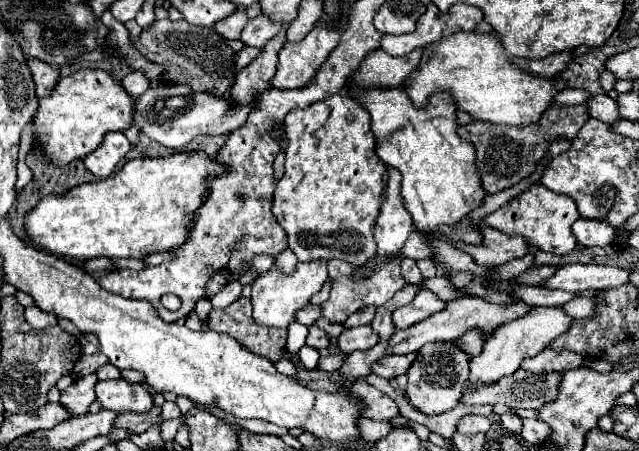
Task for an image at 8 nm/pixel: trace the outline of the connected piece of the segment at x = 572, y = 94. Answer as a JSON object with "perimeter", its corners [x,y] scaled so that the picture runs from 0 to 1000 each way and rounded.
{"perimeter":[[[886,195],[886,200],[879,200],[879,204],[870,213],[870,226],[867,226],[867,231],[905,231],[905,222],[920,222],[920,217],[926,217],[926,208],[917,204],[917,200]]]}

